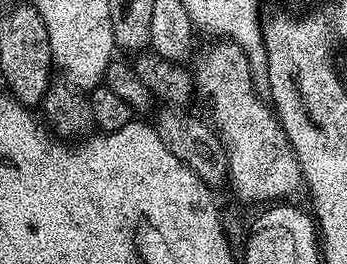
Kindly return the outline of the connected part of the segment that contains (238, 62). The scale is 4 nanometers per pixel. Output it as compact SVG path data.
M226 39L214 43L200 59L195 73L193 69L193 89L211 112L209 121L227 155L227 181L239 200L236 202L279 203L291 199L298 189L304 188L303 172L283 125L274 108L259 98L255 74L243 48Z

